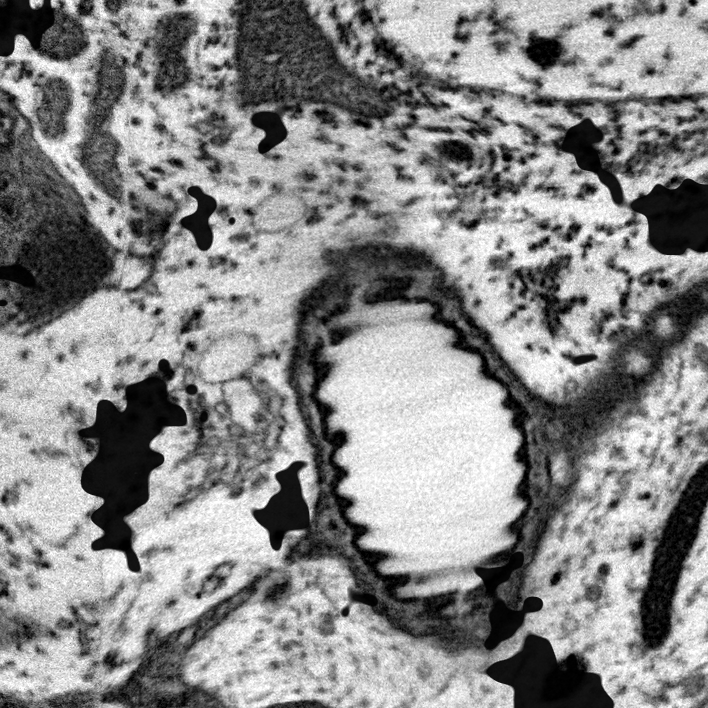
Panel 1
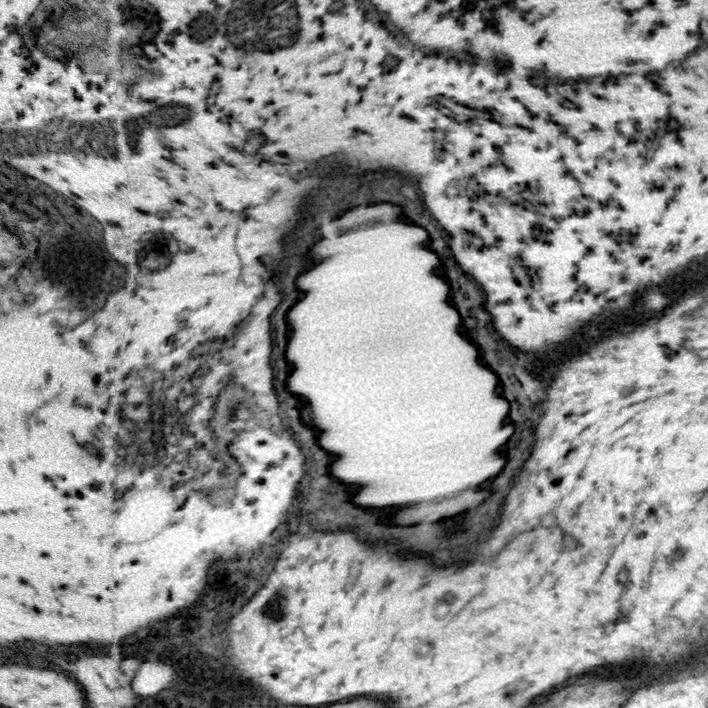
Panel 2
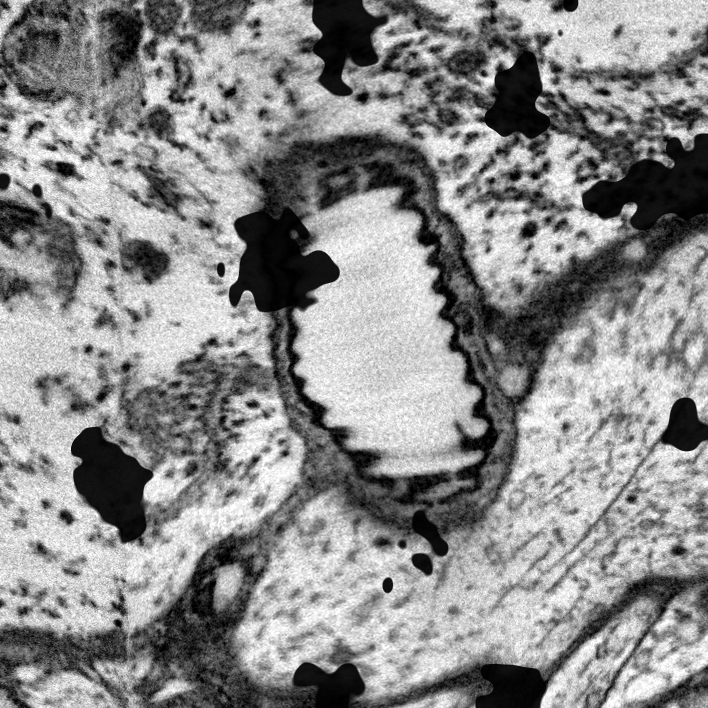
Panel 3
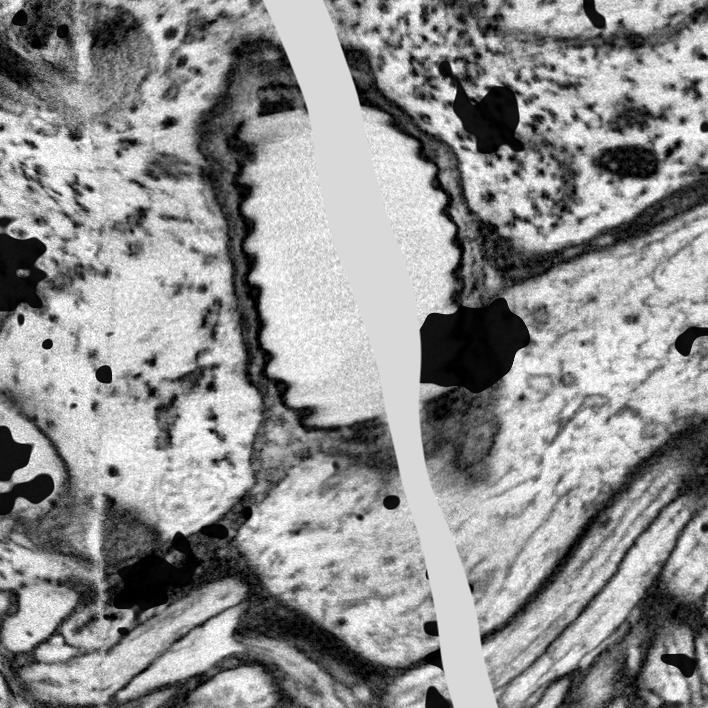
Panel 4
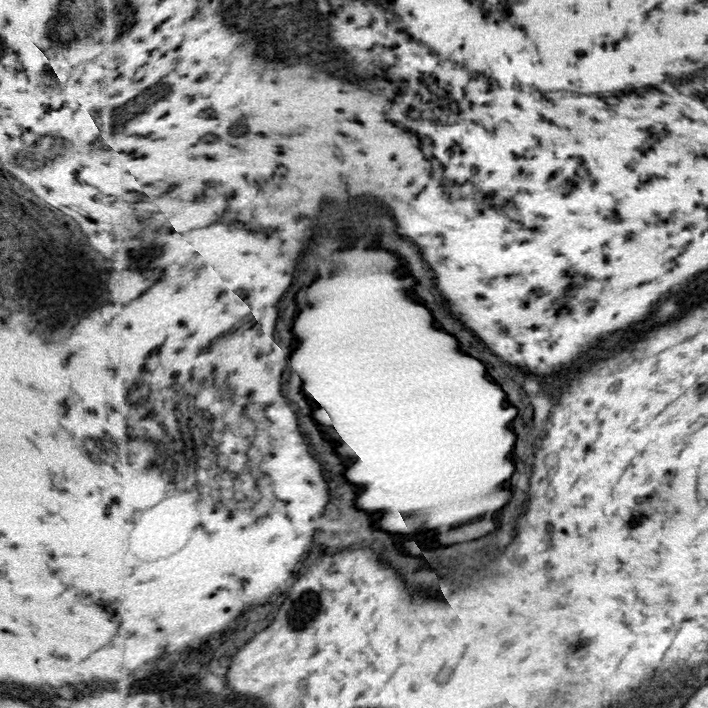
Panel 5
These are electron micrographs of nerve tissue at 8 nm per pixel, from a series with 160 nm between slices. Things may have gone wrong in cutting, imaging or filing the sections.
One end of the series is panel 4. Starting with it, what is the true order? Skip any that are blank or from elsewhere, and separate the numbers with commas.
4, 3, 2, 5, 1

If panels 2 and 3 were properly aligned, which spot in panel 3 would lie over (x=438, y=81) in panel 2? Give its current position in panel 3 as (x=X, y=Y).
(x=448, y=72)

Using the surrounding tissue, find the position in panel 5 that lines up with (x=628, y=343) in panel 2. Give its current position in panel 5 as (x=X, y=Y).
(x=620, y=339)

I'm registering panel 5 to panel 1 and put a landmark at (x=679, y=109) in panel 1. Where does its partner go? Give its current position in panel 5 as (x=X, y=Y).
(x=655, y=106)

